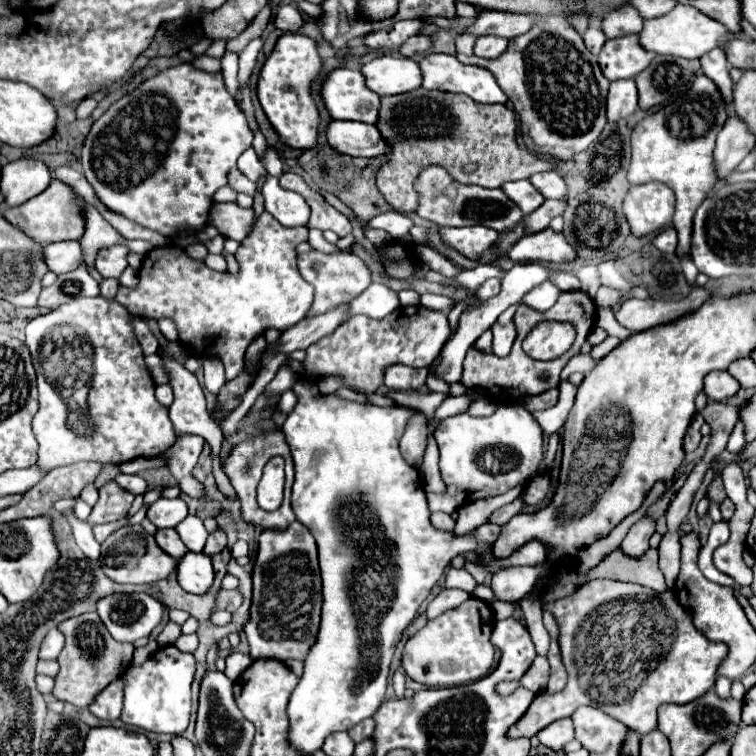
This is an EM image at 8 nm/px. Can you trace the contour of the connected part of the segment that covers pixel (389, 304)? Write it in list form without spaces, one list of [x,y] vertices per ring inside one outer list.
[[[372,282],[358,298],[350,302],[350,316],[364,314],[368,318],[384,318],[396,308],[400,308],[398,294],[384,284]]]

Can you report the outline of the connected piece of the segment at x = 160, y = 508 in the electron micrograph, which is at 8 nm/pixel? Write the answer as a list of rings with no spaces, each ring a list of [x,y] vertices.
[[[160,498],[148,508],[146,516],[158,528],[176,528],[188,516],[188,506],[180,498]]]

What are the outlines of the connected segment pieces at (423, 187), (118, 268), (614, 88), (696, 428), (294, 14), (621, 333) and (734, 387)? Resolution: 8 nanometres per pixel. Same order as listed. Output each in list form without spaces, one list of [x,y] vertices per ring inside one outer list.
[[[426,168],[422,176],[418,176],[418,194],[420,194],[420,206],[418,214],[438,226],[474,226],[482,224],[488,228],[494,228],[498,232],[512,230],[522,218],[522,210],[504,194],[502,188],[482,188],[482,186],[464,186],[450,176],[446,176],[444,168]]]
[[[114,244],[110,248],[102,248],[96,256],[96,268],[104,278],[120,278],[124,268],[128,266],[126,256],[130,254],[128,246]]]
[[[614,80],[608,92],[608,120],[616,122],[638,108],[638,90],[634,80]]]
[[[695,416],[691,423],[684,437],[683,448],[685,453],[692,452],[698,448],[702,438],[700,429],[705,420],[702,416]]]
[[[286,4],[286,6],[280,6],[278,12],[276,12],[276,18],[274,18],[274,26],[282,32],[300,32],[304,20],[302,20],[302,14],[296,6],[292,4]]]
[[[598,308],[596,310],[596,324],[602,326],[610,336],[616,336],[620,340],[626,340],[632,332],[626,330],[624,326],[620,326],[616,320],[614,320],[614,312],[612,308]]]
[[[710,372],[704,378],[704,392],[708,394],[710,400],[728,400],[740,390],[740,384],[730,372]]]

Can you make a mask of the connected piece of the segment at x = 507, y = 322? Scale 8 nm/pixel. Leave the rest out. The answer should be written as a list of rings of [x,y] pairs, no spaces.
[[[510,306],[508,310],[504,310],[498,320],[494,322],[492,326],[492,332],[494,332],[494,340],[492,340],[492,352],[496,356],[508,356],[510,354],[510,348],[514,344],[514,338],[516,338],[516,328],[514,328],[514,322],[512,322],[512,316],[516,312],[518,306]]]

